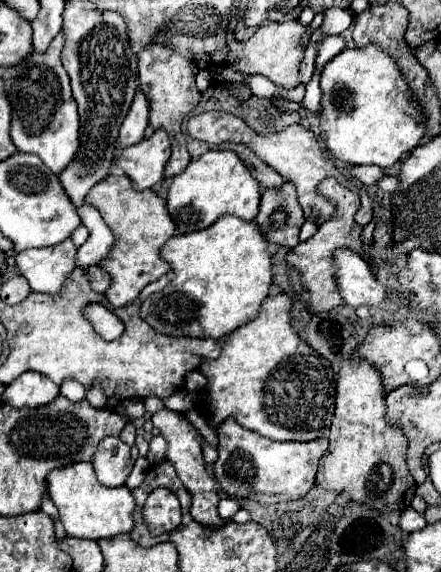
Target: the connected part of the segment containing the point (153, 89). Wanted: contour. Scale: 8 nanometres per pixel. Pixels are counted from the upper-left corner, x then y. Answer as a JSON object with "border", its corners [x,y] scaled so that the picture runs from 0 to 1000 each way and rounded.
{"border":[[[358,73],[322,84],[313,91],[313,105],[317,105],[317,115],[313,115],[313,122],[317,122],[317,154],[331,164],[331,171],[340,175],[340,220],[349,227],[354,224],[381,227],[385,248],[390,248],[390,273],[376,287],[376,308],[399,308],[431,283],[426,248],[422,248],[422,238],[408,227],[408,217],[413,217],[417,203],[431,199],[454,178],[454,161],[444,157],[444,147],[440,147],[444,112],[413,101],[413,94],[404,94],[390,80],[358,77]]]}

